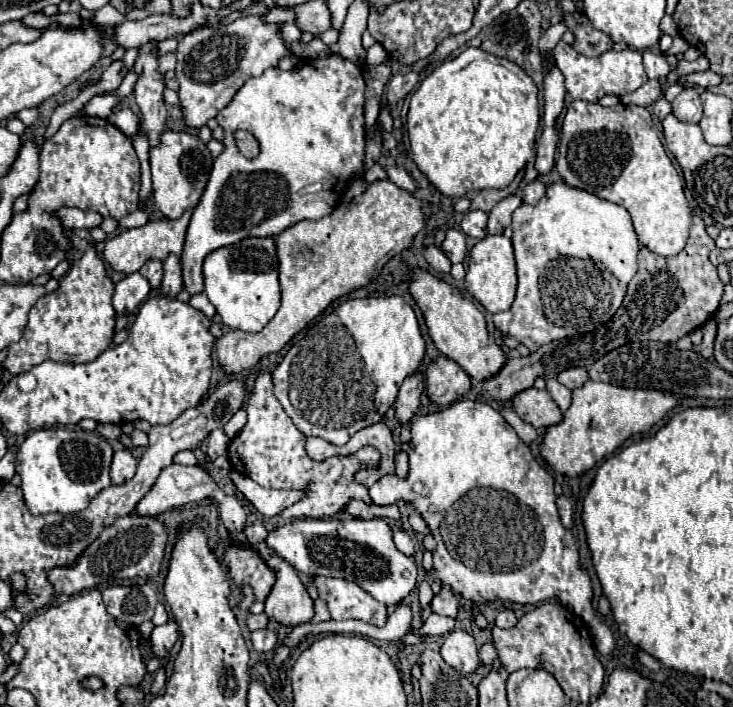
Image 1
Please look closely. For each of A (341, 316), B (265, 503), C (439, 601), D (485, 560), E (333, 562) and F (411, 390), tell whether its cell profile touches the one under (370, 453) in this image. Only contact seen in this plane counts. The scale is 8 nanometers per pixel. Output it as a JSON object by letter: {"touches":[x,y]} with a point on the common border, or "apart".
{"A":{"touches":[284,408]},"B":{"touches":[274,488]},"C":"apart","D":{"touches":[369,494]},"E":{"touches":[309,517]},"F":"apart"}

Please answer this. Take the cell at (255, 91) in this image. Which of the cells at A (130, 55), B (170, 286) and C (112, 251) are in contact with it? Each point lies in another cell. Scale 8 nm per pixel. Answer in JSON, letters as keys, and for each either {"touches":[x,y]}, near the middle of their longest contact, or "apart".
{"A":"apart","B":{"touches":[181,271]},"C":{"touches":[186,231]}}

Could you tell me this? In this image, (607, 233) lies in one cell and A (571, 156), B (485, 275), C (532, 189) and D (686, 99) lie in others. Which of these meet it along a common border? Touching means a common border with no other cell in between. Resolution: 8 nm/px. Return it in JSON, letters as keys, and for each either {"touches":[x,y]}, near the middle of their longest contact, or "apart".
{"A":{"touches":[610,202]},"B":{"touches":[517,279]},"C":{"touches":[538,201]},"D":"apart"}

